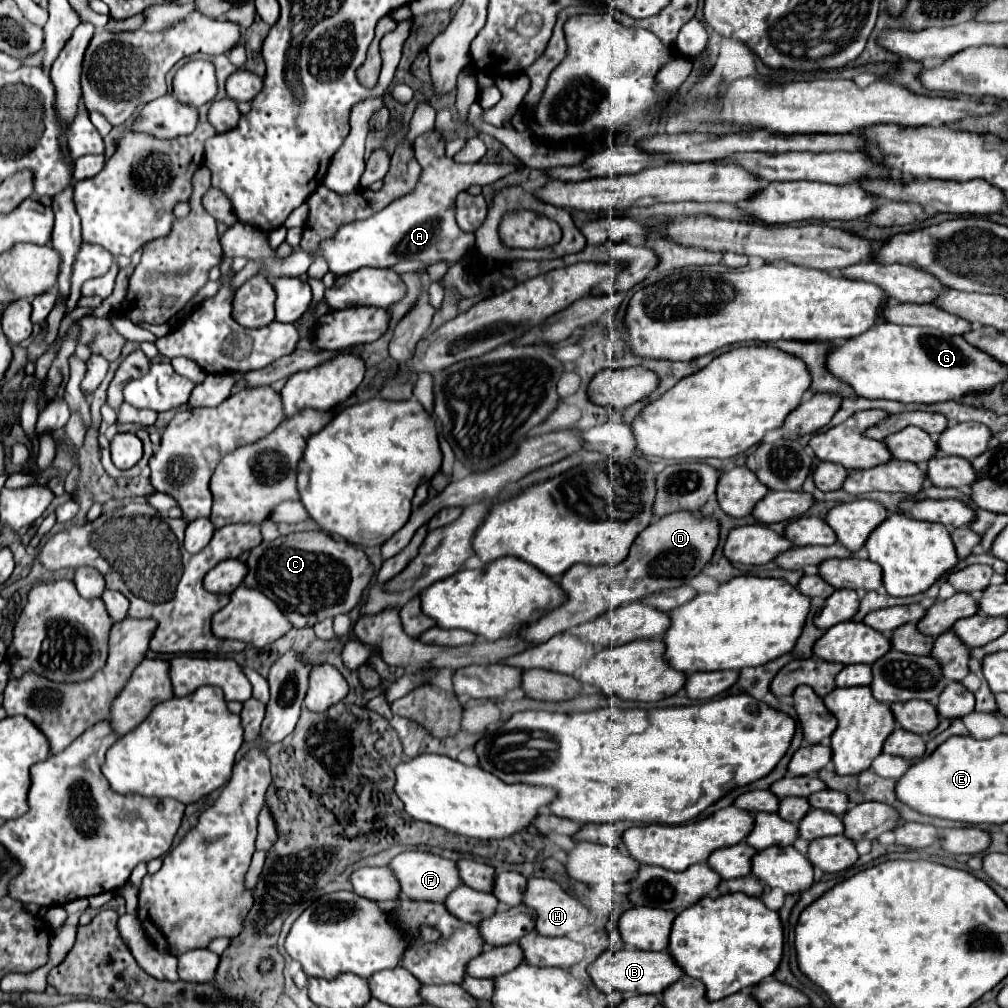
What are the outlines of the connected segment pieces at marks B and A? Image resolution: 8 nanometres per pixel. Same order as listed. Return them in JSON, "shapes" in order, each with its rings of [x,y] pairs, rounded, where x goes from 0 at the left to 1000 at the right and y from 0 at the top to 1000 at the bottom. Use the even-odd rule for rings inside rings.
{"shapes":[[[[614,941],[612,945],[600,943],[584,957],[586,973],[596,981],[610,981],[616,985],[656,985],[668,973],[672,973],[678,963],[672,959],[668,949],[662,943],[630,943],[630,941]]],[[[424,130],[410,142],[412,156],[420,164],[418,178],[414,188],[398,197],[392,197],[380,209],[372,211],[366,217],[350,219],[338,223],[330,235],[316,243],[316,253],[324,259],[330,273],[342,273],[358,265],[390,265],[402,257],[416,257],[424,263],[436,259],[453,261],[465,247],[471,243],[471,233],[453,229],[451,221],[451,195],[455,189],[465,188],[467,184],[487,184],[493,178],[507,172],[509,164],[499,162],[471,162],[457,164],[441,156],[441,138],[434,130]],[[441,233],[443,233],[443,253],[441,253]]]]}

